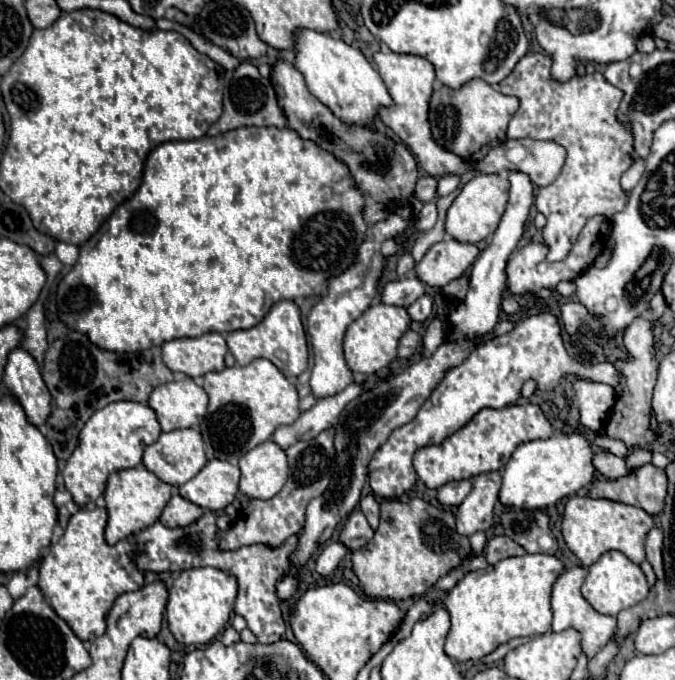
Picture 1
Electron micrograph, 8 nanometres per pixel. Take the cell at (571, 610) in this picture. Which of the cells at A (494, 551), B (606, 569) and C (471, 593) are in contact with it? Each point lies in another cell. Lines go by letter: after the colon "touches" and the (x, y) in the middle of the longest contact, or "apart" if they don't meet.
A: apart
B: touches (588, 601)
C: touches (550, 598)

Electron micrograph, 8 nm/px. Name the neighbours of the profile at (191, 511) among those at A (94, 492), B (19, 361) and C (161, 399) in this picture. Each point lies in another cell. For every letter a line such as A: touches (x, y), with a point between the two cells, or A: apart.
A: apart
B: apart
C: apart

